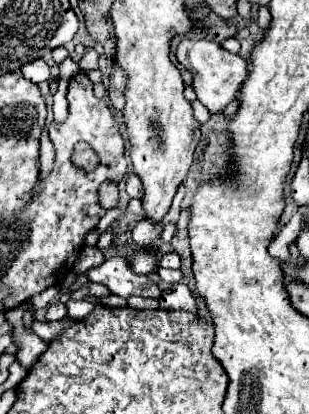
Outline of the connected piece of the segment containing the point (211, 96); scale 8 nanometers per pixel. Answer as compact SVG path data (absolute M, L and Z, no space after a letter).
M184 38L178 46L176 58L184 68L188 68L192 72L192 76L194 76L192 86L196 90L196 96L208 108L210 114L224 112L224 108L238 96L238 92L240 92L240 88L248 76L246 60L240 58L238 54L230 54L228 50L224 50L216 42Z

